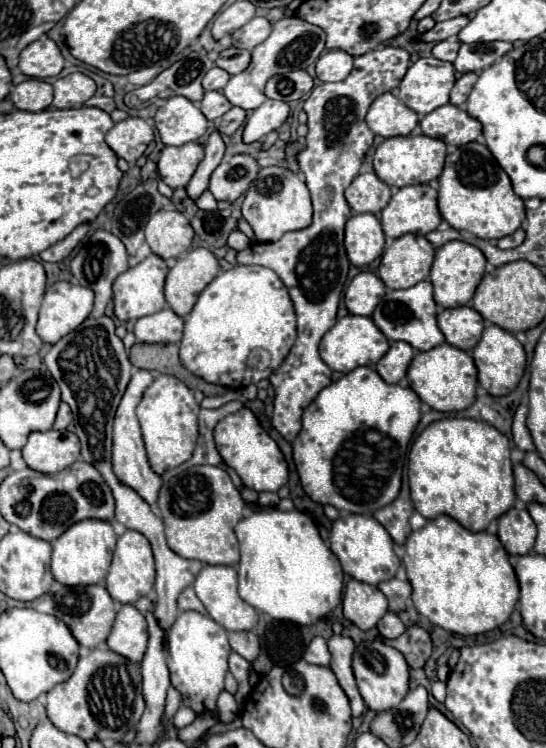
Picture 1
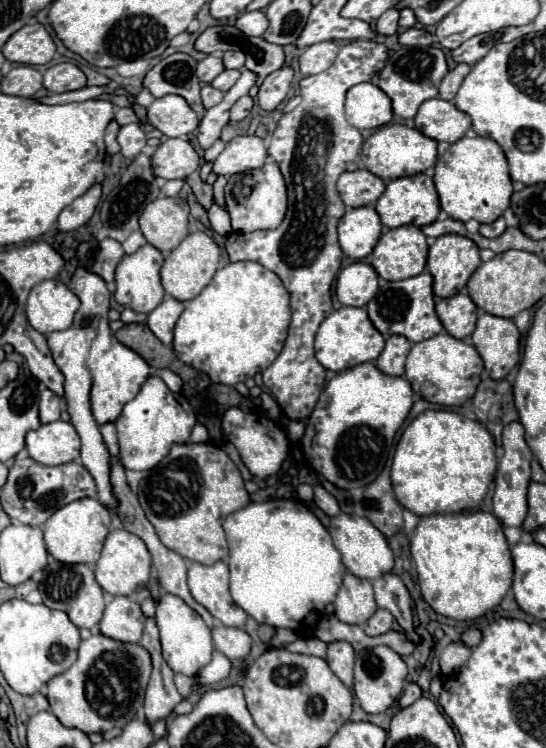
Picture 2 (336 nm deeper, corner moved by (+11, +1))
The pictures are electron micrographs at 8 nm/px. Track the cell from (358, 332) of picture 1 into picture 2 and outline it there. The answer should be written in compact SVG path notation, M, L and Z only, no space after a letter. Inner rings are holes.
M341 306L339 310L331 312L319 326L317 338L315 338L315 358L333 372L341 372L347 368L353 368L363 362L373 362L383 352L385 338L377 328L373 328L365 308L353 308L353 306Z

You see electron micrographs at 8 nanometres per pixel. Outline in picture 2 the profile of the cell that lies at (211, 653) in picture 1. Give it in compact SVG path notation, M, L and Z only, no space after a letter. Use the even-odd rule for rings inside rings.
M167 592L161 594L159 604L157 604L155 622L157 622L159 634L161 634L163 658L171 666L173 672L185 674L185 676L195 676L203 666L207 666L211 662L211 654L213 654L211 628L179 596L173 596L173 594L167 594Z

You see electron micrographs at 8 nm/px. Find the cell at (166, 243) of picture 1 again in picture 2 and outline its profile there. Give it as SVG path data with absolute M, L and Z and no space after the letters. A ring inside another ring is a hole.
M179 196L157 198L145 206L139 224L149 244L161 252L171 252L189 234L189 204Z

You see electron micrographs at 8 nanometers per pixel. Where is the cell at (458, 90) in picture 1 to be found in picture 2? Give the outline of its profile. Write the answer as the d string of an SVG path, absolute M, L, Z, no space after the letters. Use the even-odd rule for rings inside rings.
M457 64L453 70L449 70L449 74L441 80L441 86L439 86L439 96L443 98L443 100L453 100L455 98L455 94L457 94L457 90L459 90L459 86L461 86L461 82L463 82L463 78L469 74L469 66L467 64Z

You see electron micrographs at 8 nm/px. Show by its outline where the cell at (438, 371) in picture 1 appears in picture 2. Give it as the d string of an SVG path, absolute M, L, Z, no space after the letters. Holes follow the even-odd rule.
M441 332L429 340L413 344L407 356L405 378L411 382L413 392L417 392L421 398L439 406L461 406L475 394L481 380L481 372L483 360L479 352L471 344L465 344L463 340Z

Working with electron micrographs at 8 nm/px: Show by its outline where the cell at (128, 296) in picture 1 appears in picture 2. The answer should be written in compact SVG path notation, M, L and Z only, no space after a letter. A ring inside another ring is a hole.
M145 244L135 254L125 256L115 272L115 300L135 312L151 312L165 298L159 270L163 266L161 252Z

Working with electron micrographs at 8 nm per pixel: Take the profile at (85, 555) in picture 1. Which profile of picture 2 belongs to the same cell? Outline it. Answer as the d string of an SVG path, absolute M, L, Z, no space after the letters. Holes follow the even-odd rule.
M81 498L59 508L45 524L45 544L49 554L65 564L95 564L103 548L105 536L109 534L111 512L97 498Z

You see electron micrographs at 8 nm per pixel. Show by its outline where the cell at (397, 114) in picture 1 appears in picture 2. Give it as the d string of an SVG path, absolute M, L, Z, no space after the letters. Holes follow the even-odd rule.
M371 82L351 86L345 96L345 114L355 128L379 128L393 120L389 96Z

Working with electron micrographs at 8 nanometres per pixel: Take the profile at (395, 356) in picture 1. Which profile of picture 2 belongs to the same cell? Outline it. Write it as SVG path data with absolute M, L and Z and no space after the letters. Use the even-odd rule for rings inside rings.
M389 336L385 350L377 358L377 368L389 376L403 376L405 374L405 358L411 350L411 342L405 336Z

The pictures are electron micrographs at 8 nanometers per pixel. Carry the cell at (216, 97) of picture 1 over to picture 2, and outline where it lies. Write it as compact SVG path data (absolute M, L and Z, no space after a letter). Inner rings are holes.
M205 84L203 88L201 88L201 100L203 100L203 106L205 108L211 108L211 106L217 106L221 100L223 100L223 92L221 90L217 90L217 88L213 88L211 84Z

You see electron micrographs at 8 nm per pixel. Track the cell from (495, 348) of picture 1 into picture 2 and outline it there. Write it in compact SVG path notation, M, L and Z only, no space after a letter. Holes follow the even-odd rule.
M481 314L471 336L473 346L483 358L485 370L493 380L501 380L519 362L519 330L513 320Z

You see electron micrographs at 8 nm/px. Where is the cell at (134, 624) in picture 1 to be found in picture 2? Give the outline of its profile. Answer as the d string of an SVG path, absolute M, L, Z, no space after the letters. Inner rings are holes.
M115 596L111 604L105 608L105 614L99 622L101 634L119 640L137 644L141 640L145 616L137 602L129 600L127 596Z

